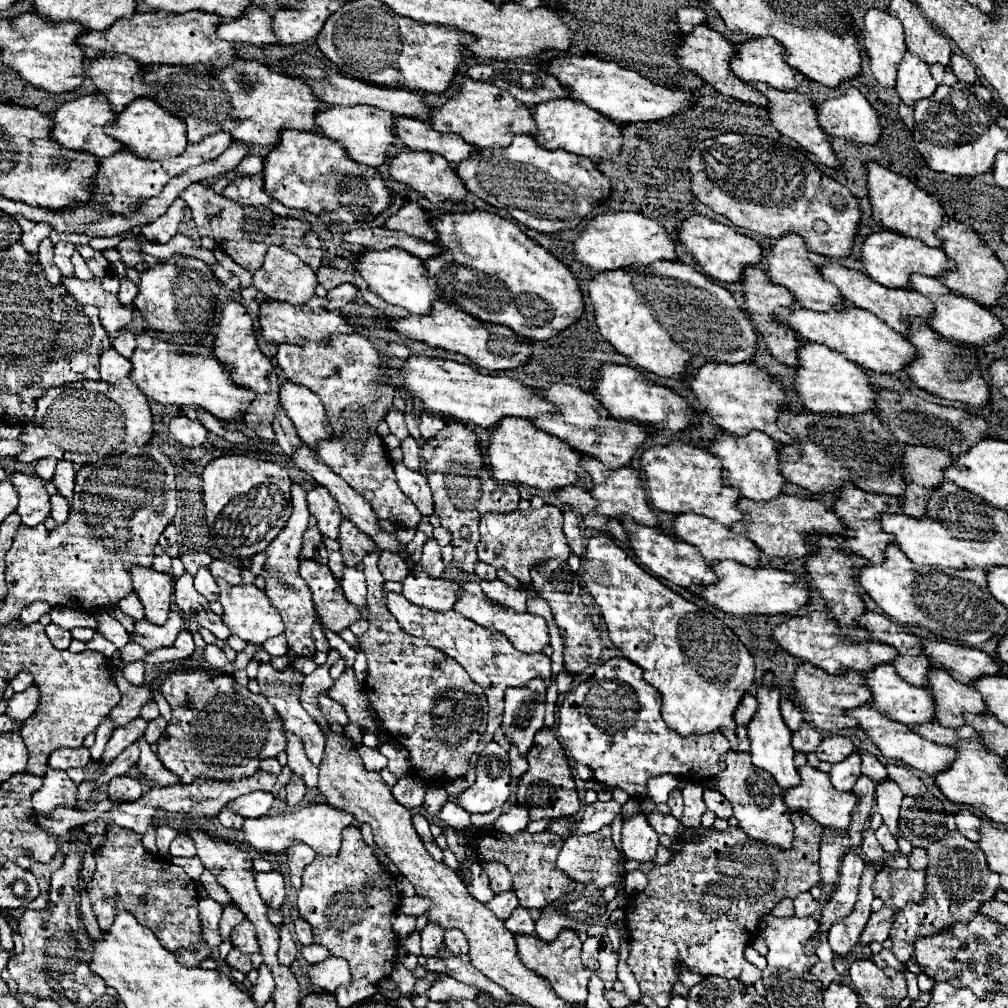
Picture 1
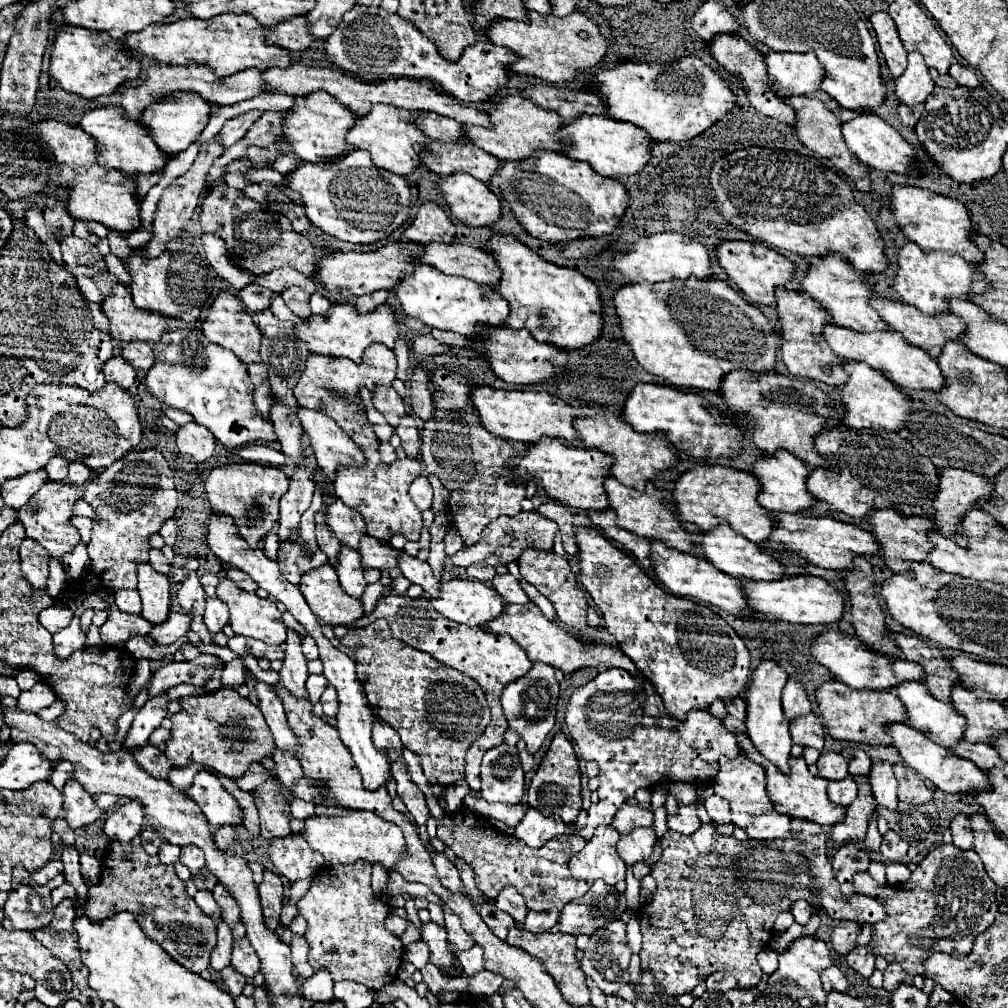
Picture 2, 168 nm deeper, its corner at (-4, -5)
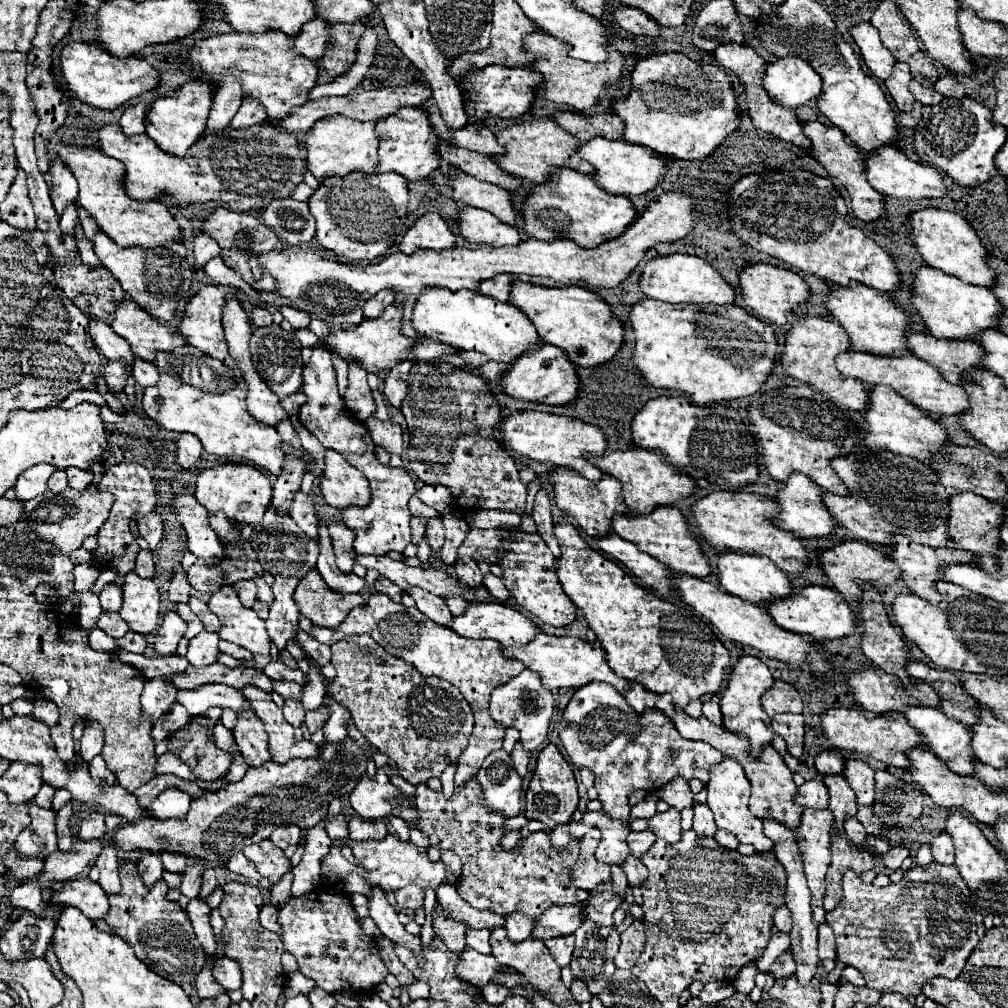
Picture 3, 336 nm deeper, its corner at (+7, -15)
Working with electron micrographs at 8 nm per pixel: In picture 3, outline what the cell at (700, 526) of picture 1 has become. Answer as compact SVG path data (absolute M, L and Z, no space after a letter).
M730 551L718 553L716 577L718 577L720 587L726 593L732 593L732 595L746 599L750 603L756 603L756 605L760 605L762 601L774 601L774 599L780 599L780 597L786 597L792 593L788 577L774 563L768 563L766 557L734 553L734 551L732 553Z

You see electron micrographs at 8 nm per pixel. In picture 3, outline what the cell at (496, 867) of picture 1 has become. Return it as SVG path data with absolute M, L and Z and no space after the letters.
M512 913L512 915L506 915L504 919L506 919L504 929L508 933L508 939L518 943L518 941L524 941L530 937L532 927L534 927L534 921L530 917L526 917L522 913Z

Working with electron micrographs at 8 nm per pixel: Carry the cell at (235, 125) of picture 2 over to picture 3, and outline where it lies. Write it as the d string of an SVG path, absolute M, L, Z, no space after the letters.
M244 99L238 113L234 115L230 127L232 129L246 129L246 127L252 127L252 125L260 125L266 121L266 111L264 107L260 107L258 101L254 99Z

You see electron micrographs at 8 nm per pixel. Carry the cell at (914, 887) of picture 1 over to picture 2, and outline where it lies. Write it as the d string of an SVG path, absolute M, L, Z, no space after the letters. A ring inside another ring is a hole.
M701 825L693 835L687 837L675 831L667 831L659 839L659 843L663 847L663 855L651 869L651 875L657 881L657 889L651 903L641 905L637 911L643 935L643 947L639 951L639 957L641 963L651 965L655 979L673 997L691 993L697 983L705 981L715 971L735 975L739 979L739 987L755 987L763 975L761 967L757 965L757 953L769 943L775 917L783 911L789 911L789 907L797 899L819 901L827 915L839 921L849 919L857 923L877 923L885 917L883 905L879 905L879 901L871 897L843 897L827 855L825 867L821 869L819 865L819 875L813 879L809 875L809 861L803 855L803 841L799 839L737 841L735 837L719 835L715 831L715 825ZM811 881L817 881L821 885L819 897L813 897Z

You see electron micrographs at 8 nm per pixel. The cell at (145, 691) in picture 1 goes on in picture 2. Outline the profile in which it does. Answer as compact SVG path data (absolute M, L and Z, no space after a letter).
M199 655L193 661L181 661L181 663L165 663L165 667L157 669L149 683L149 695L155 697L169 687L175 687L179 683L193 683L193 685L205 685L213 679L213 669L219 667L219 659L215 655Z

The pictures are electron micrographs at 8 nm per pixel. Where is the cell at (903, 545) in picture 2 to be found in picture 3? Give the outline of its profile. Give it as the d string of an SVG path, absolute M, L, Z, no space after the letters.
M892 535L894 537L894 543L892 543L892 553L890 553L890 559L894 563L898 563L900 567L900 581L906 583L908 591L916 593L918 597L930 601L932 605L938 605L940 603L940 593L934 589L934 581L940 579L942 575L942 569L950 563L972 563L974 561L974 555L968 553L968 551L960 551L960 549L950 549L950 547L924 547L924 545L918 545L906 537L898 537L898 535Z

